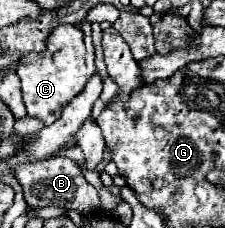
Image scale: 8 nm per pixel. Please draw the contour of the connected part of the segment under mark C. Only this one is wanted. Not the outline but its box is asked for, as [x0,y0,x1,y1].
[16,26,86,126]

